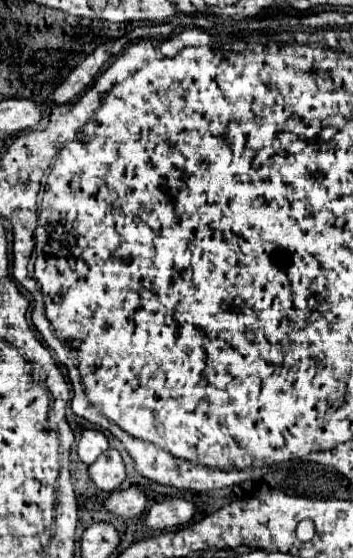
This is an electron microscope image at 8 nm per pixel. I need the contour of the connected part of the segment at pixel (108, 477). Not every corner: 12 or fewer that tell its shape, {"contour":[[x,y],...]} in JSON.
{"contour":[[113,448],[87,470],[97,488],[113,492],[125,480],[125,464]]}

